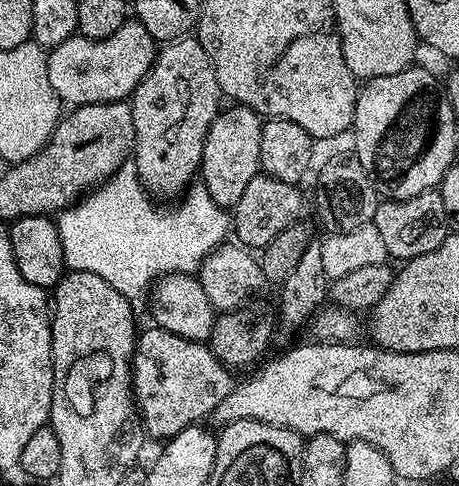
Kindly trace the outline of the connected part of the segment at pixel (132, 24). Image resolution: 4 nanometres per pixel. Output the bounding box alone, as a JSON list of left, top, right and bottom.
[51,18,159,106]

